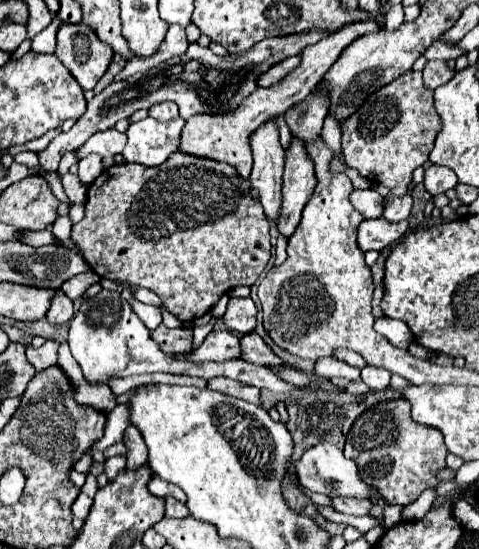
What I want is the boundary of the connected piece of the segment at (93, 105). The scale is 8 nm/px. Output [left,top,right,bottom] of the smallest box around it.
[38,30,328,172]

